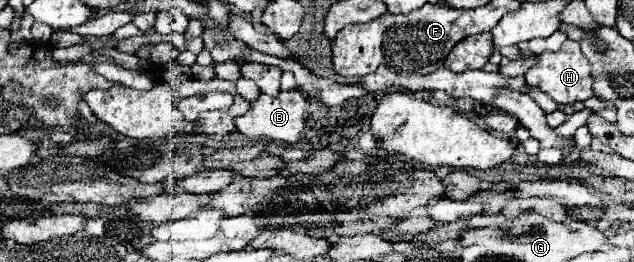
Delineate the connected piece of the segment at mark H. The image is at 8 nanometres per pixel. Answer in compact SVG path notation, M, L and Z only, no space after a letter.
M564 41L562 47L556 53L542 53L538 65L534 65L526 73L526 83L538 87L540 91L548 93L556 103L562 105L572 105L574 101L584 101L592 97L592 75L590 75L590 65L580 53L580 45L576 41Z

